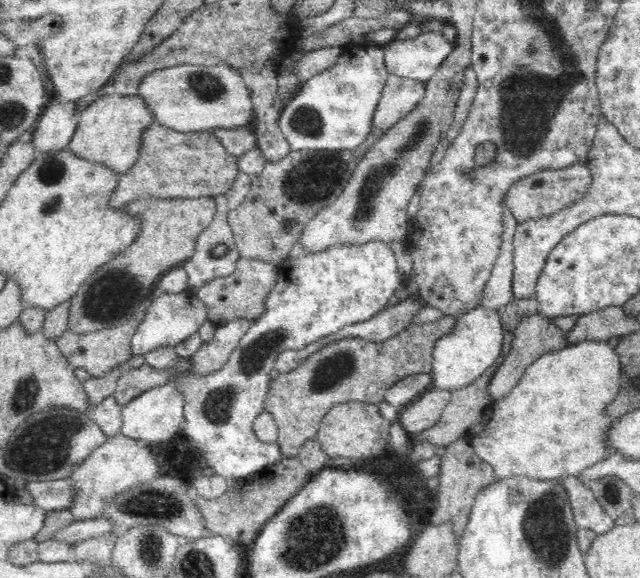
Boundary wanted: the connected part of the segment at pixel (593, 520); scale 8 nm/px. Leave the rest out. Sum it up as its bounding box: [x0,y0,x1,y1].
[562,476,617,535]

